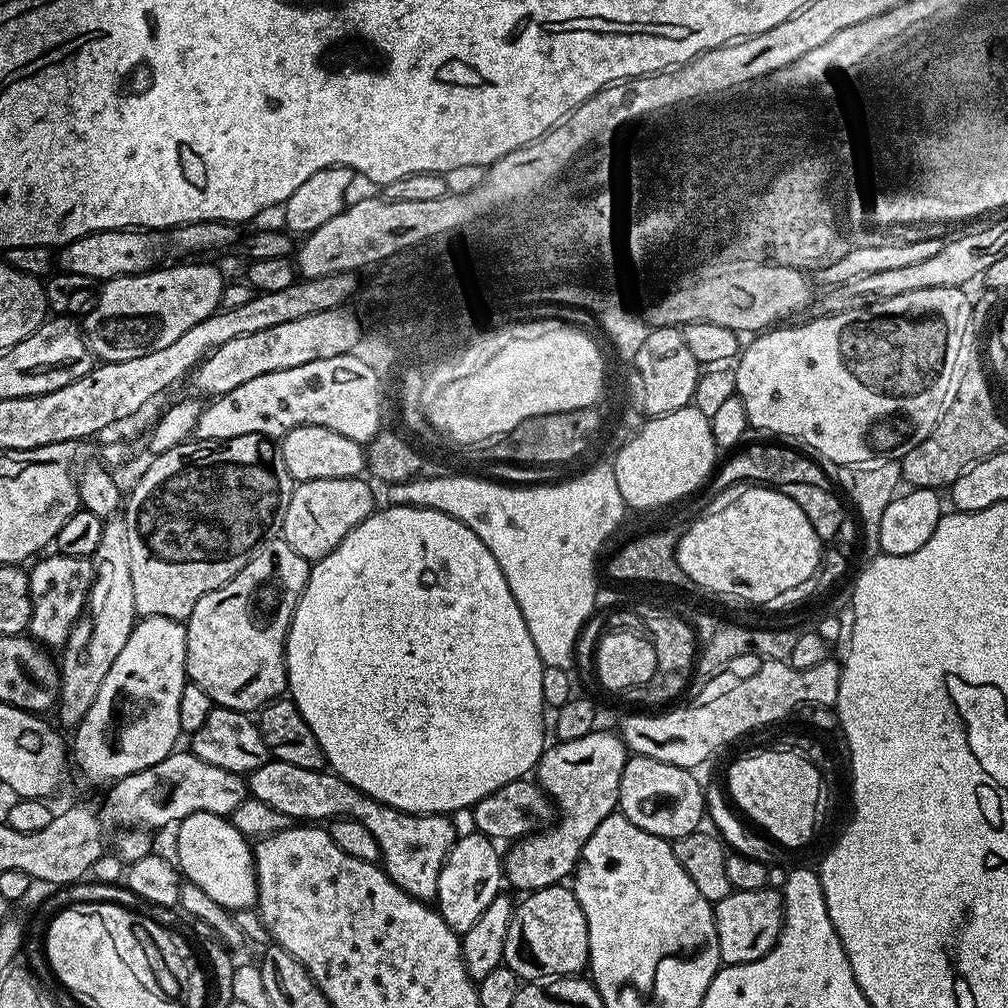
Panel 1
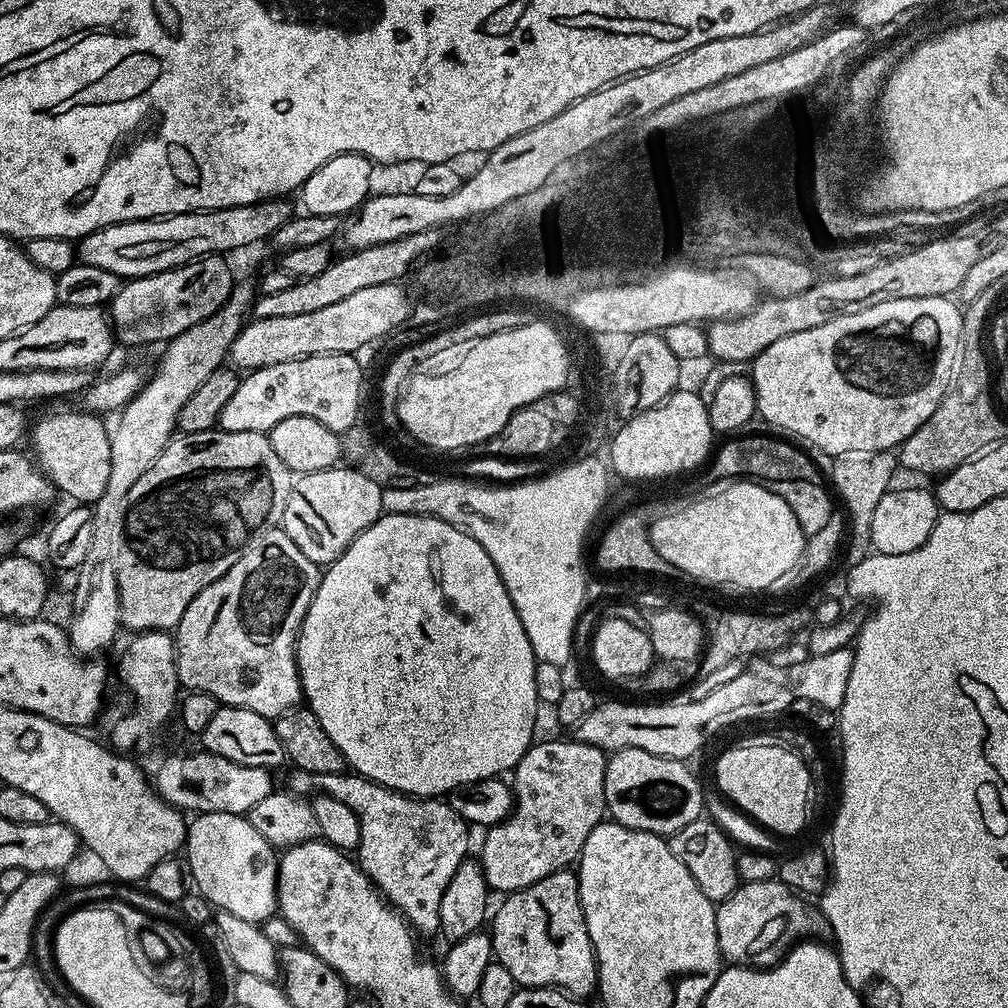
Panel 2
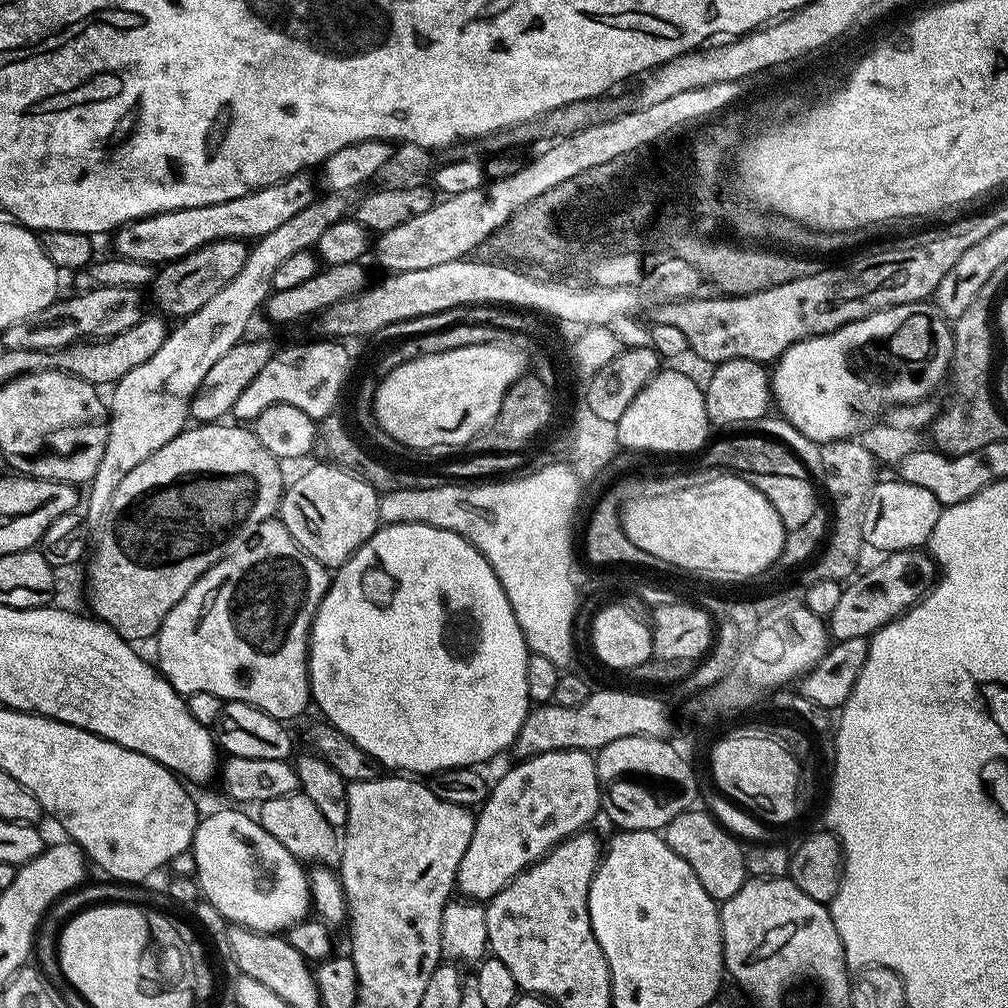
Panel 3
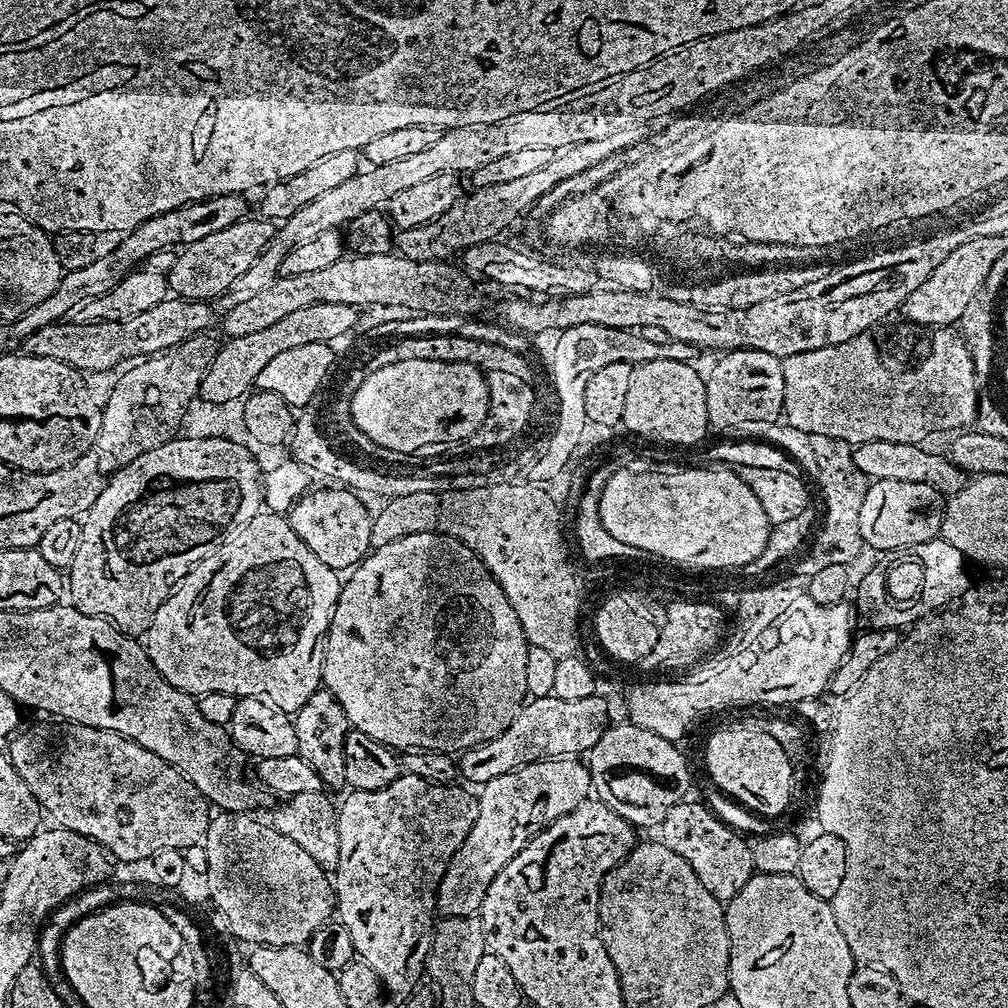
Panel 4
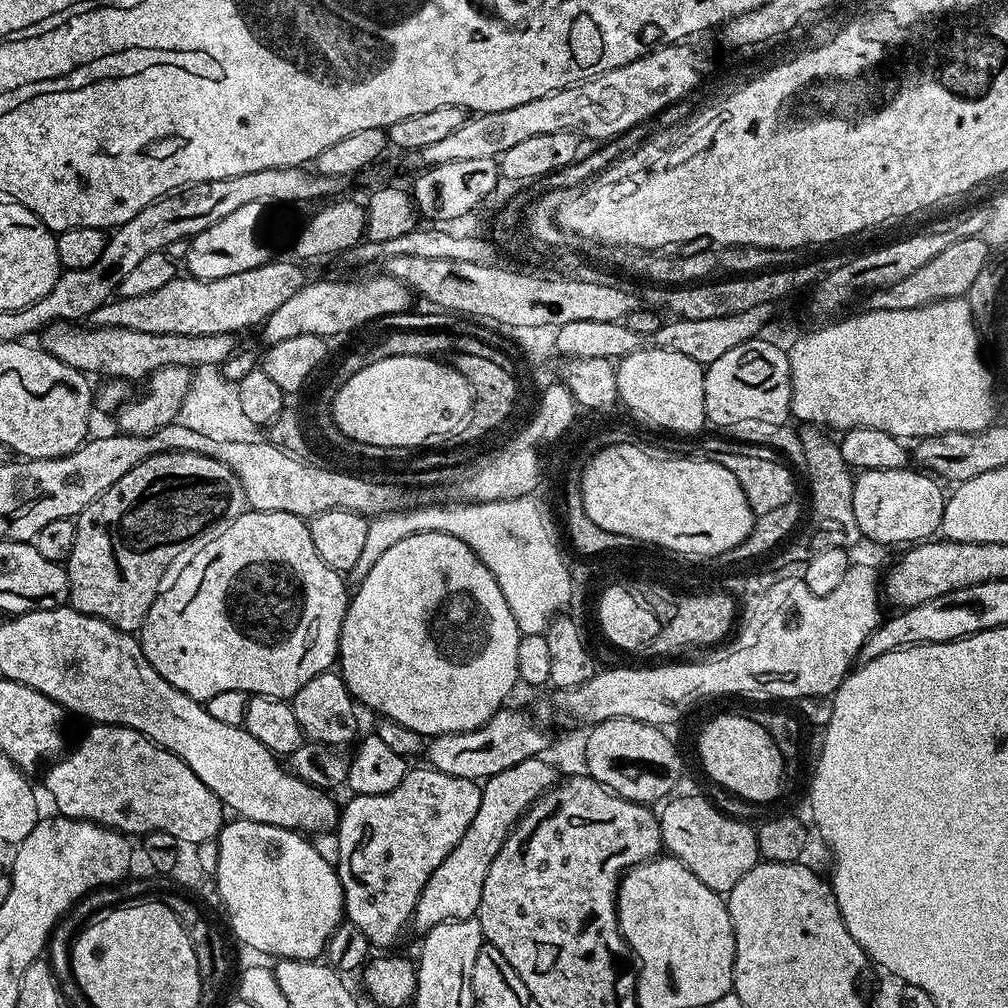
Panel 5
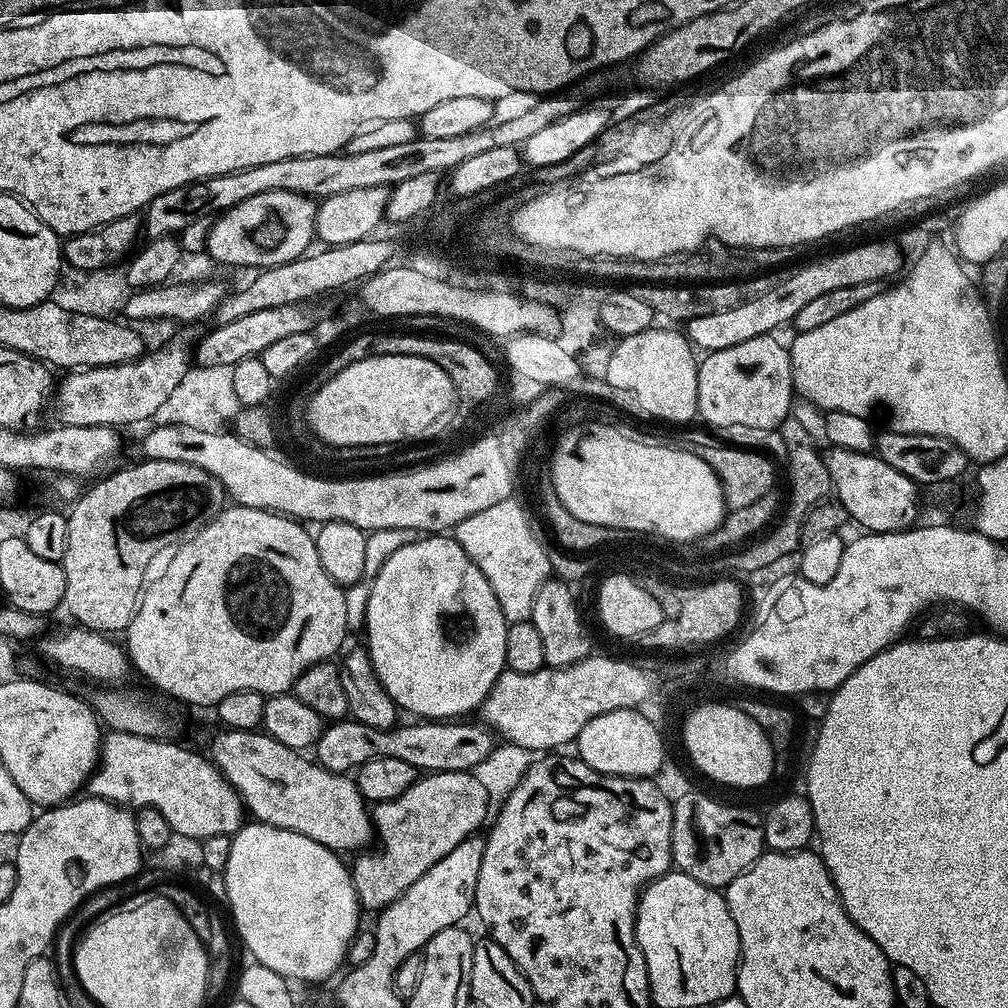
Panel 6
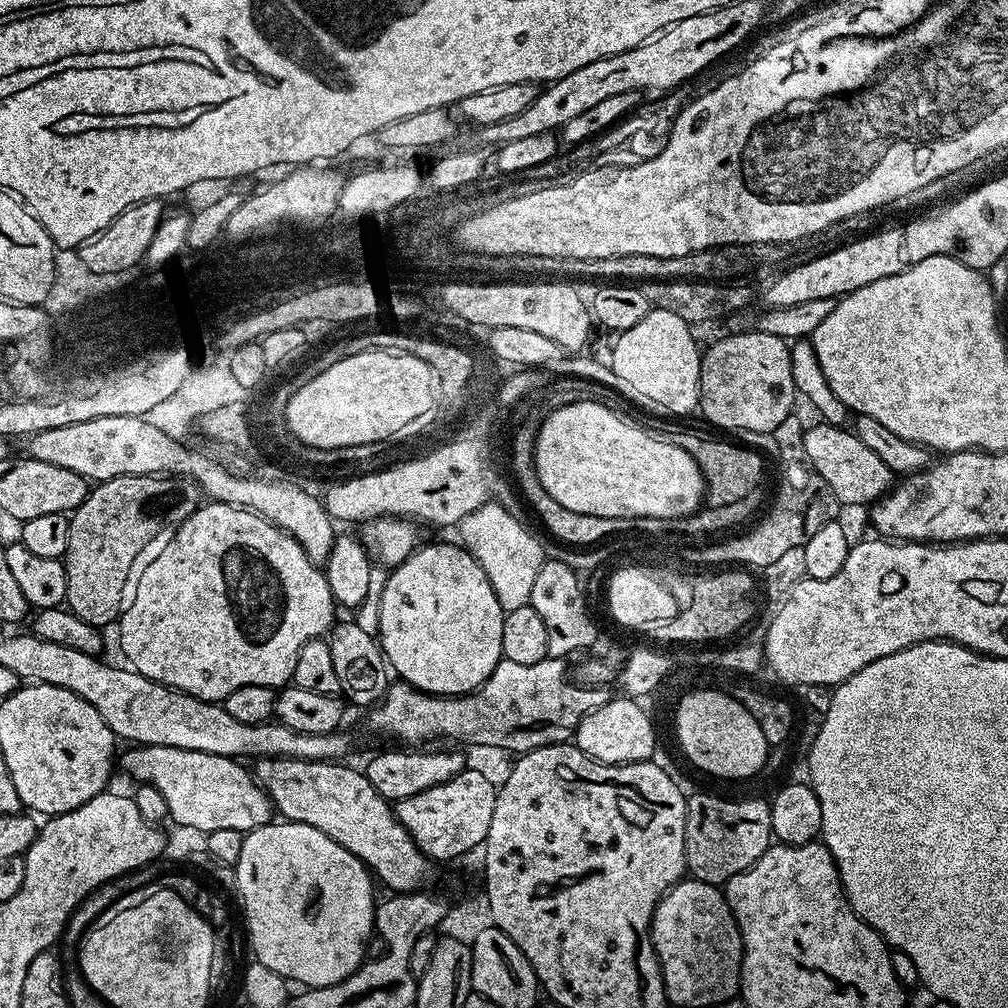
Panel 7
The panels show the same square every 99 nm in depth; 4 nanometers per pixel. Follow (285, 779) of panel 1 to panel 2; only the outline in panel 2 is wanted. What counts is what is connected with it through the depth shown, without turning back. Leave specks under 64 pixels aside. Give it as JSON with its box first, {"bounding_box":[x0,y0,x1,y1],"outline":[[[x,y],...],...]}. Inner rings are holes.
{"bounding_box":[290,770,470,937],"outline":[[[348,770],[334,774],[297,771],[295,775],[290,788],[297,796],[303,798],[309,794],[333,796],[338,798],[338,802],[350,806],[354,814],[358,814],[358,822],[362,826],[362,838],[358,849],[360,869],[369,876],[380,895],[421,937],[422,935],[435,937],[440,931],[442,894],[446,894],[446,886],[450,886],[454,870],[458,870],[460,863],[469,855],[470,826],[467,822],[443,799],[405,796],[402,792],[395,792],[392,788],[376,784],[373,780],[367,780],[366,777],[355,775]]]}

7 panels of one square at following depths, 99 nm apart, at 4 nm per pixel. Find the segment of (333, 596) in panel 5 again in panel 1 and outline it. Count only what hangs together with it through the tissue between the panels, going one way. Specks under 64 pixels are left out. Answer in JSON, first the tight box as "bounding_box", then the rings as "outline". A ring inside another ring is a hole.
{"bounding_box":[186,538,309,714],"outline":[[[269,538],[256,549],[239,574],[230,578],[230,582],[198,598],[198,606],[194,606],[186,621],[186,670],[189,681],[202,686],[202,690],[210,694],[213,705],[252,714],[285,695],[288,671],[284,665],[284,643],[309,571],[309,561],[296,553],[284,539]]]}

